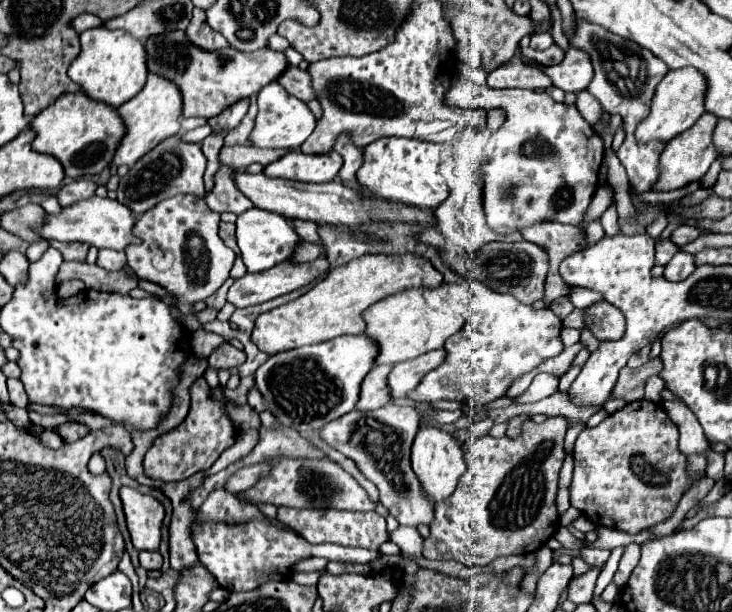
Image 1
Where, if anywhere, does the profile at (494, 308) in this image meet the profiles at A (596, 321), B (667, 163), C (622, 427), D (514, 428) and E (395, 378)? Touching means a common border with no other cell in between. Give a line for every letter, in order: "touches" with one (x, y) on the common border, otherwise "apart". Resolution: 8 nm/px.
A: apart
B: apart
C: apart
D: apart
E: touches (428, 372)

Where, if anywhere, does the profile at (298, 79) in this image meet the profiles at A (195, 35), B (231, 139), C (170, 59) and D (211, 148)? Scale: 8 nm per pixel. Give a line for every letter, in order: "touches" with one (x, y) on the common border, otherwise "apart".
A: apart
B: apart
C: touches (283, 73)
D: apart

